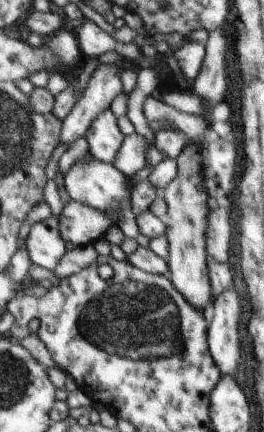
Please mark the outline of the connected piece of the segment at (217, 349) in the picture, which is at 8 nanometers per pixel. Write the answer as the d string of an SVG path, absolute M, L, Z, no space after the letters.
M226 291L214 302L214 314L208 329L209 345L223 377L233 375L241 359L241 347L239 347L241 303L235 291Z

